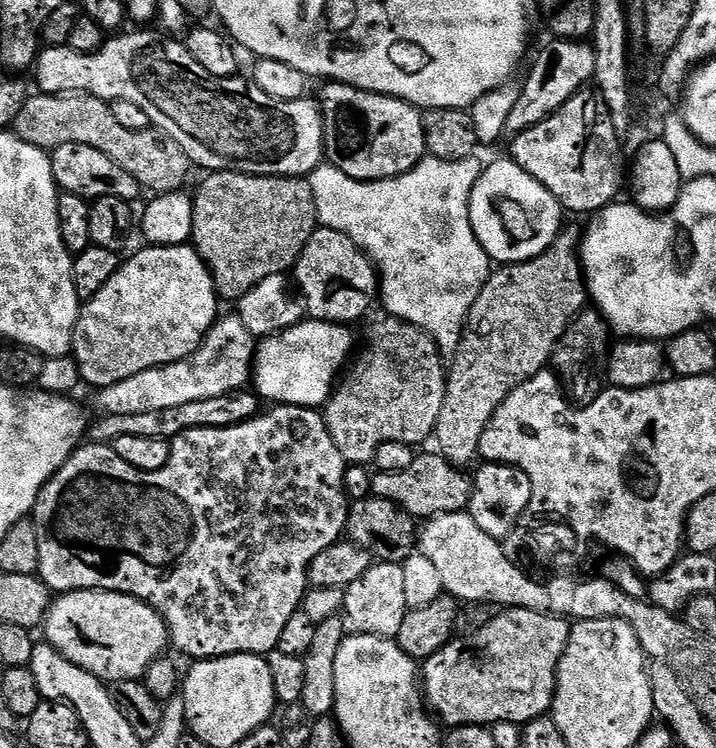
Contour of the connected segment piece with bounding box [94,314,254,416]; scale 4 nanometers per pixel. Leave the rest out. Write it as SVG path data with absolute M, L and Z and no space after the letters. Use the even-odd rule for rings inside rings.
M232 314L217 319L204 336L203 342L186 358L161 368L142 370L142 374L134 374L134 378L122 378L122 382L114 382L114 386L95 389L97 413L105 416L114 414L150 414L158 410L170 410L170 406L182 406L185 402L202 402L202 398L218 398L218 394L230 394L243 389L249 383L250 371L254 366L254 338L246 326L242 326L239 315Z

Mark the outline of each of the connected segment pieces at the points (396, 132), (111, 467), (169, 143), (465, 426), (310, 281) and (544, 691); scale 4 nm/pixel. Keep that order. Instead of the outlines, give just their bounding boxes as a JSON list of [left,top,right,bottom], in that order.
[[318,82,425,180],[30,404,349,661],[14,92,194,194],[434,227,589,466],[294,226,378,326],[422,608,569,728]]

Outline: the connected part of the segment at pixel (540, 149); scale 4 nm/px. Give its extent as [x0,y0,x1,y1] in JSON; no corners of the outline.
[510,90,619,214]

